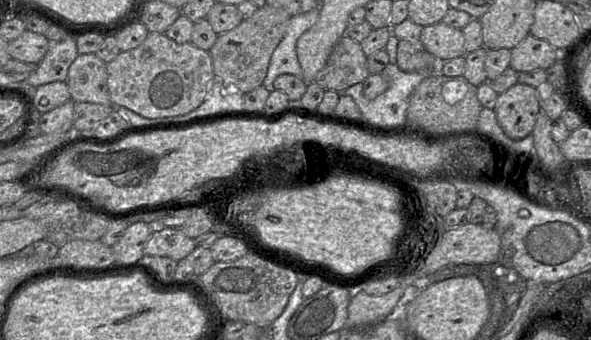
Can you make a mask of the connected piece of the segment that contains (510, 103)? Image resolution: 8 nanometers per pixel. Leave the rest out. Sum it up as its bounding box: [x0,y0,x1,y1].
[494,83,543,140]

